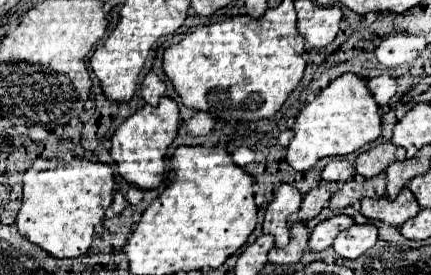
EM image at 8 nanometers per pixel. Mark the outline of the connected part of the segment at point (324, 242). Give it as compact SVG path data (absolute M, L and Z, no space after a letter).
M333 215L331 219L321 221L319 225L315 225L315 229L311 231L309 237L309 249L313 251L323 251L329 245L333 245L333 239L347 227L351 227L355 221L349 215Z

